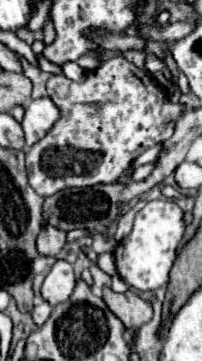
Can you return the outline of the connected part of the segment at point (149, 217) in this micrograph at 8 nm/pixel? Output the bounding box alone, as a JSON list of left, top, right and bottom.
[114,200,184,290]

